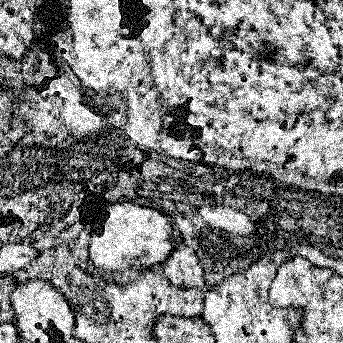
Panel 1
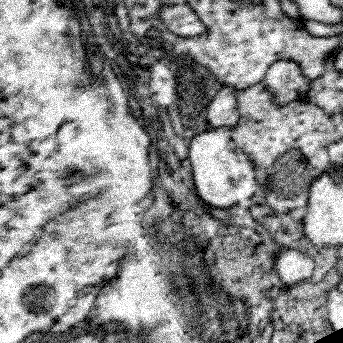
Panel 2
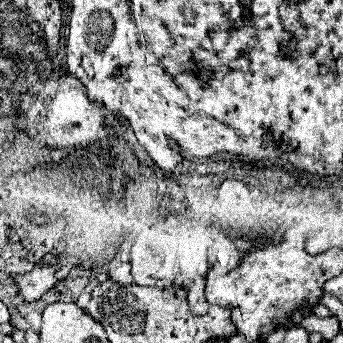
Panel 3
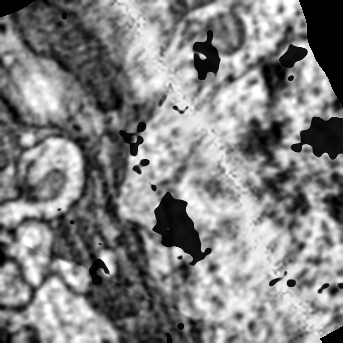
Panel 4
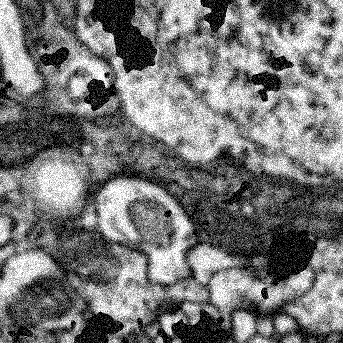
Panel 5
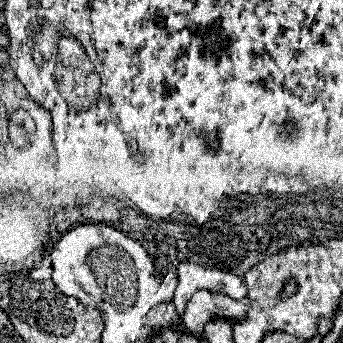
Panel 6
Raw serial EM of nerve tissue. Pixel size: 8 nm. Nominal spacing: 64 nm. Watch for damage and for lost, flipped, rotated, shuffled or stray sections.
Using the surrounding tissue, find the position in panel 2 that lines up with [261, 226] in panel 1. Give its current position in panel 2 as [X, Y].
[149, 62]

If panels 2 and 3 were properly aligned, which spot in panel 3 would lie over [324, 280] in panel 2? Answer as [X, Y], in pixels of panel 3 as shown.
[17, 303]

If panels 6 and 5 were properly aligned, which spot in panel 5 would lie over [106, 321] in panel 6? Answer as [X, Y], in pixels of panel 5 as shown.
[146, 265]

